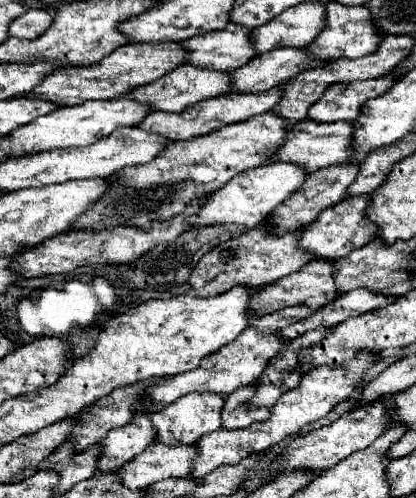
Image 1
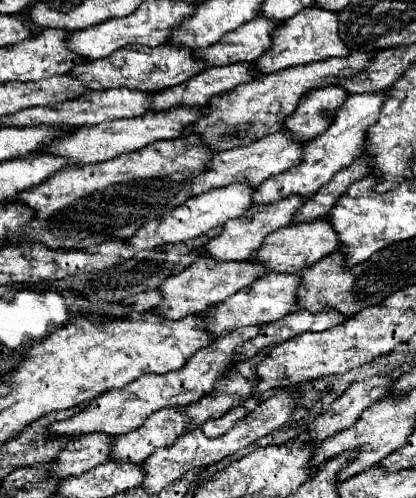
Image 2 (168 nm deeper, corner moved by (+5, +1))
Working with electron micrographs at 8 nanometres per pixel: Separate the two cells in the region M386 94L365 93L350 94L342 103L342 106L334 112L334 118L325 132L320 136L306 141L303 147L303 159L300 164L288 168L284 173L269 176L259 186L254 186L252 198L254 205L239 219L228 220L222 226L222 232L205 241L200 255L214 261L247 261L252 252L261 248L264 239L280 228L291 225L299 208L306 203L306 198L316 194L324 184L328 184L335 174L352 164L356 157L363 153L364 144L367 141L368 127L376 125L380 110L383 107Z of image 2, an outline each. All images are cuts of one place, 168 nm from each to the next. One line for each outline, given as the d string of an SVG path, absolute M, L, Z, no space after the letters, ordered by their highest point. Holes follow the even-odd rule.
M365 93L350 94L342 103L342 106L334 112L334 118L325 132L320 136L306 141L303 147L303 159L300 164L288 168L284 173L269 176L259 186L254 186L255 191L252 198L255 205L275 203L284 200L287 196L309 197L316 194L324 184L328 184L335 174L352 164L356 157L363 153L364 144L367 141L368 127L376 125L380 110L383 107L386 94Z
M294 195L267 205L254 204L241 218L228 220L227 224L221 227L222 232L215 238L205 241L200 255L214 261L247 261L252 252L261 248L268 235L271 235L275 230L291 225L295 214L298 214L299 208L303 207L304 203L306 203L305 197Z

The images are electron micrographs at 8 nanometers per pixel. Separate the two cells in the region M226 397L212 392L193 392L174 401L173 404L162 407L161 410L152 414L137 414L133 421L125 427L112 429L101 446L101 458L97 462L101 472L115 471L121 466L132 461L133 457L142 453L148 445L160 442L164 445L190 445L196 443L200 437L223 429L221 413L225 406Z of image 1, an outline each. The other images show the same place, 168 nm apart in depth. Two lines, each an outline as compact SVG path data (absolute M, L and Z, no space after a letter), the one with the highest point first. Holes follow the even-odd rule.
M193 392L174 401L173 404L162 407L161 410L150 414L150 419L157 429L157 442L164 445L190 445L200 437L223 429L221 413L225 406L226 397L212 392Z
M137 414L125 427L112 429L101 446L101 458L97 462L101 472L115 471L132 461L148 445L157 442L157 429L150 419L150 414Z

